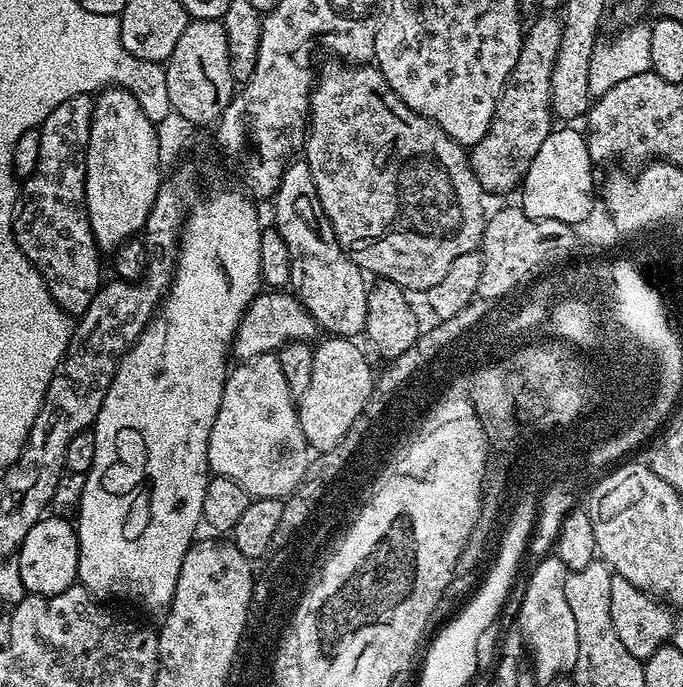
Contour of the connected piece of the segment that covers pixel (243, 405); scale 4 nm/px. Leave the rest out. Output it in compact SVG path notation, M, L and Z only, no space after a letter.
M267 352L253 360L245 360L237 363L235 367L229 371L228 380L224 383L224 389L222 390L222 406L218 406L218 418L214 418L214 426L210 430L208 467L215 475L225 476L234 482L238 482L238 486L242 486L242 490L246 490L249 497L252 498L287 498L291 496L292 493L296 491L298 485L304 481L304 475L308 473L308 443L300 429L300 413L298 411L297 401L292 395L290 386L286 386L286 378L282 375L279 355Z

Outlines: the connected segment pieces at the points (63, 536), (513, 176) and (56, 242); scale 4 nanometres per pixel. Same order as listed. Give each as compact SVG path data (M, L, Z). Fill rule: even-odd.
M45 515L34 526L30 534L19 544L14 556L25 593L33 596L62 594L77 583L80 574L80 538L71 519Z
M540 14L532 25L527 25L523 33L524 41L518 54L518 62L514 62L514 70L508 75L506 86L502 90L500 100L496 104L496 117L490 122L488 132L477 142L471 145L470 159L472 169L486 194L492 192L500 196L503 192L515 193L524 183L524 175L530 170L530 162L534 162L534 154L538 154L542 142L554 130L554 113L552 110L552 71L558 50L562 46L564 22L556 14Z
M89 94L66 98L66 102L57 106L40 125L38 166L34 174L23 181L22 199L16 219L12 221L16 245L36 267L38 274L42 274L54 302L73 318L84 313L96 297L96 291L102 287L102 249L96 244L84 201L86 150L93 103Z

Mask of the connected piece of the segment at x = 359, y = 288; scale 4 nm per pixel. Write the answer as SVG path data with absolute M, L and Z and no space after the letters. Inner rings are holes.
M296 158L285 167L276 188L276 220L274 227L282 238L286 238L286 246L290 246L293 273L300 276L300 292L298 299L308 311L309 317L325 328L325 333L334 336L356 338L364 332L366 326L366 302L368 301L369 285L364 284L365 273L340 248L334 230L330 226L330 218L326 218L326 210L322 210L322 202L318 198L318 190L314 186L314 178L310 166L303 158Z

